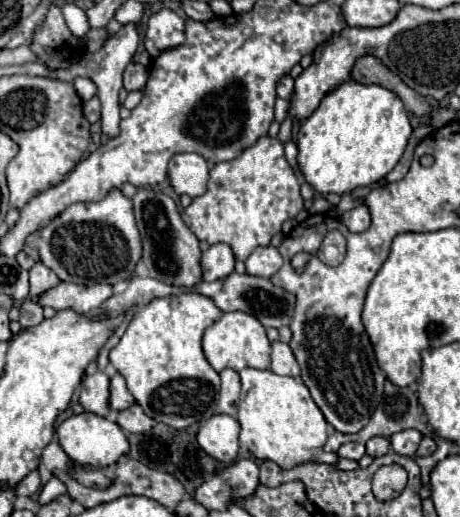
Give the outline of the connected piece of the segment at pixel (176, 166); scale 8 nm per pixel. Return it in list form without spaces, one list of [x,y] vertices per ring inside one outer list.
[[[177,153],[169,161],[169,179],[177,195],[187,193],[189,197],[199,197],[205,193],[209,165],[197,153]]]

